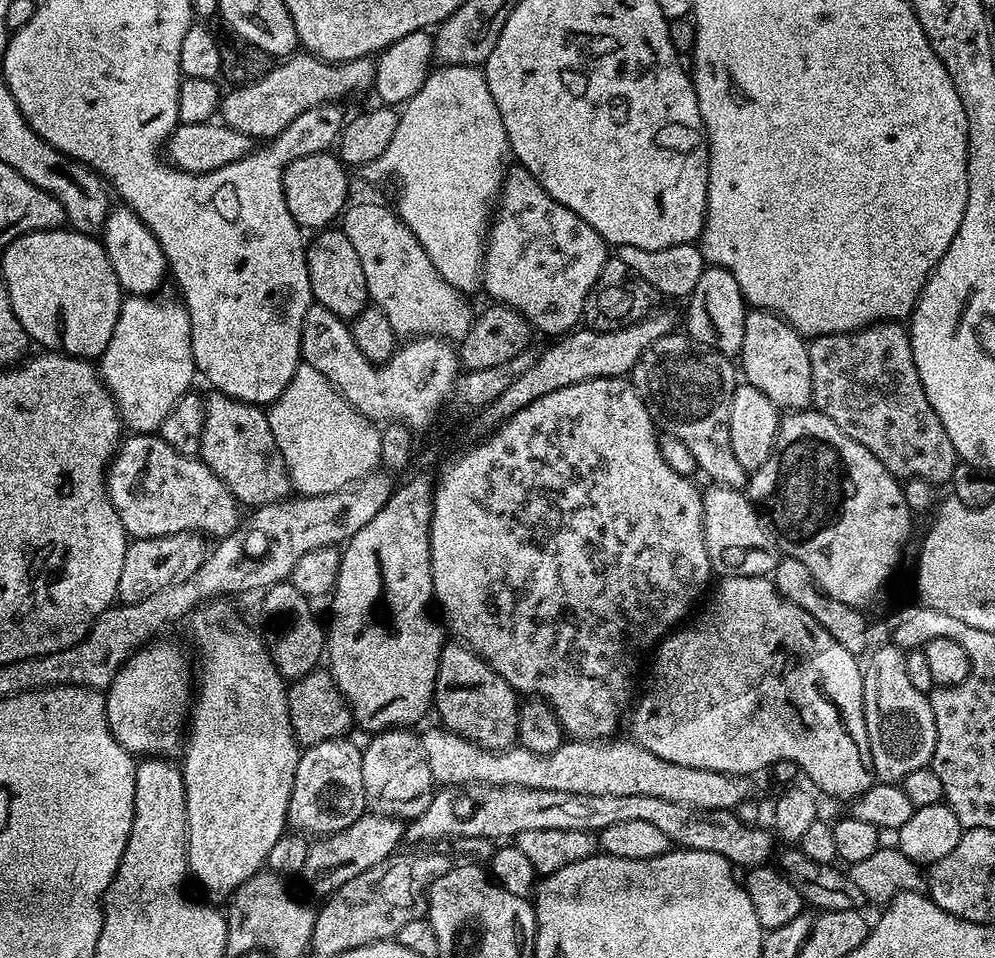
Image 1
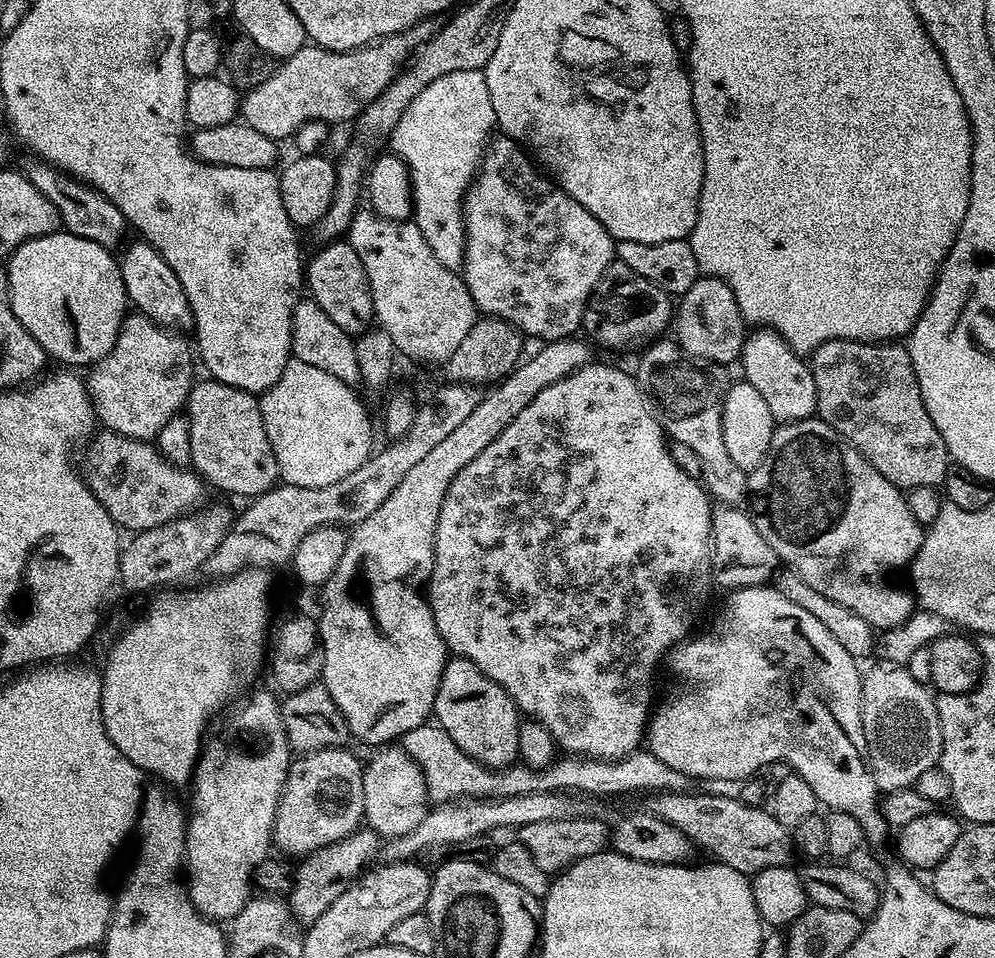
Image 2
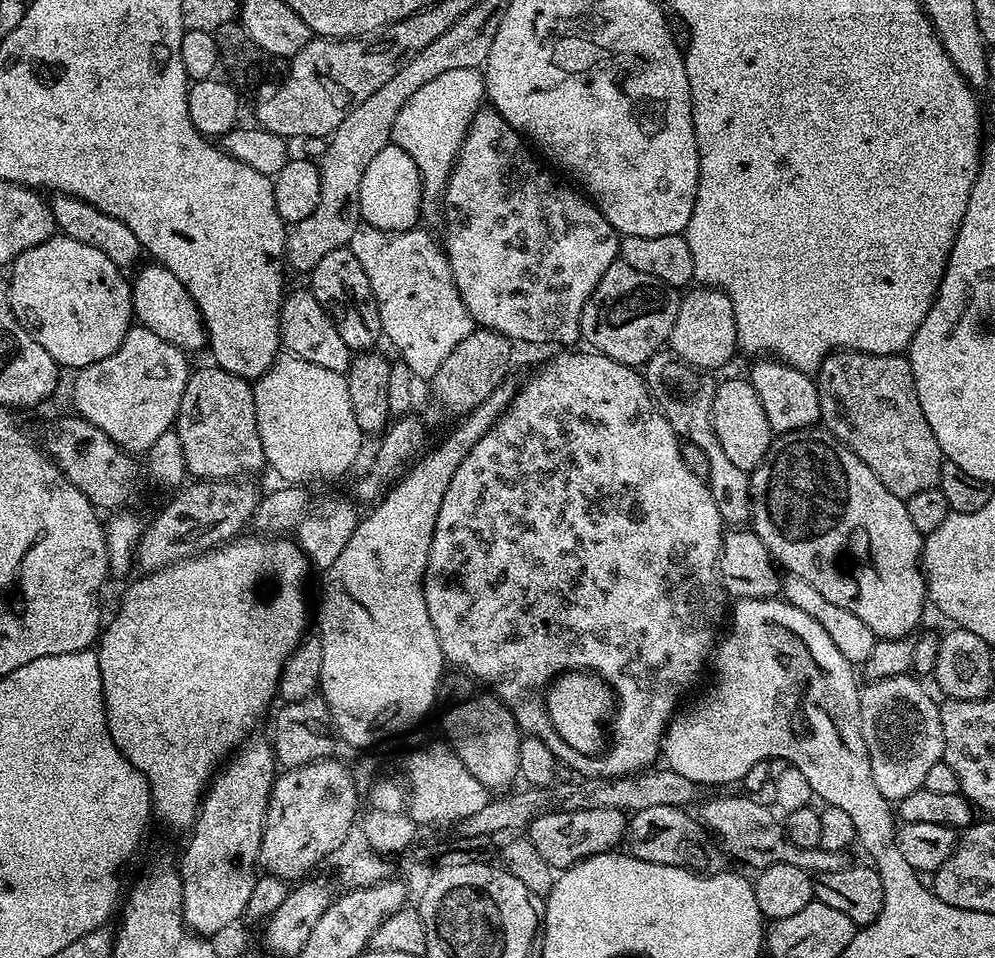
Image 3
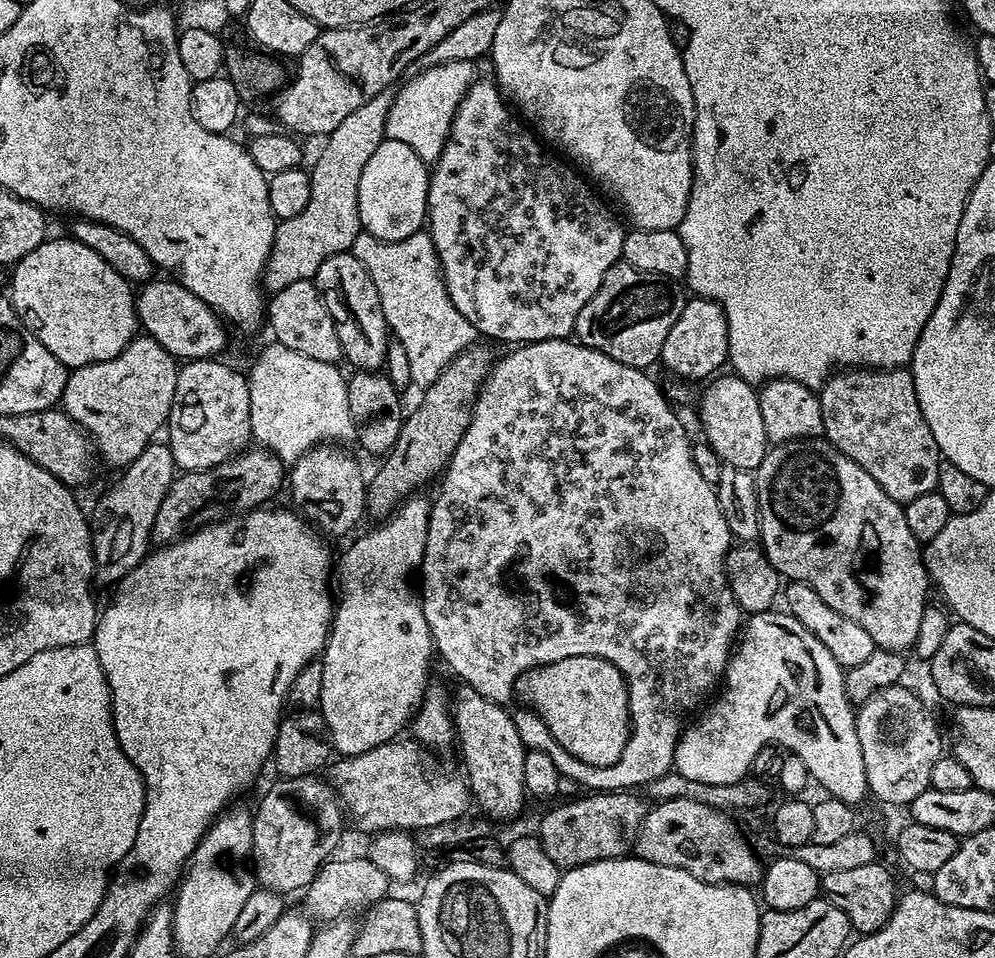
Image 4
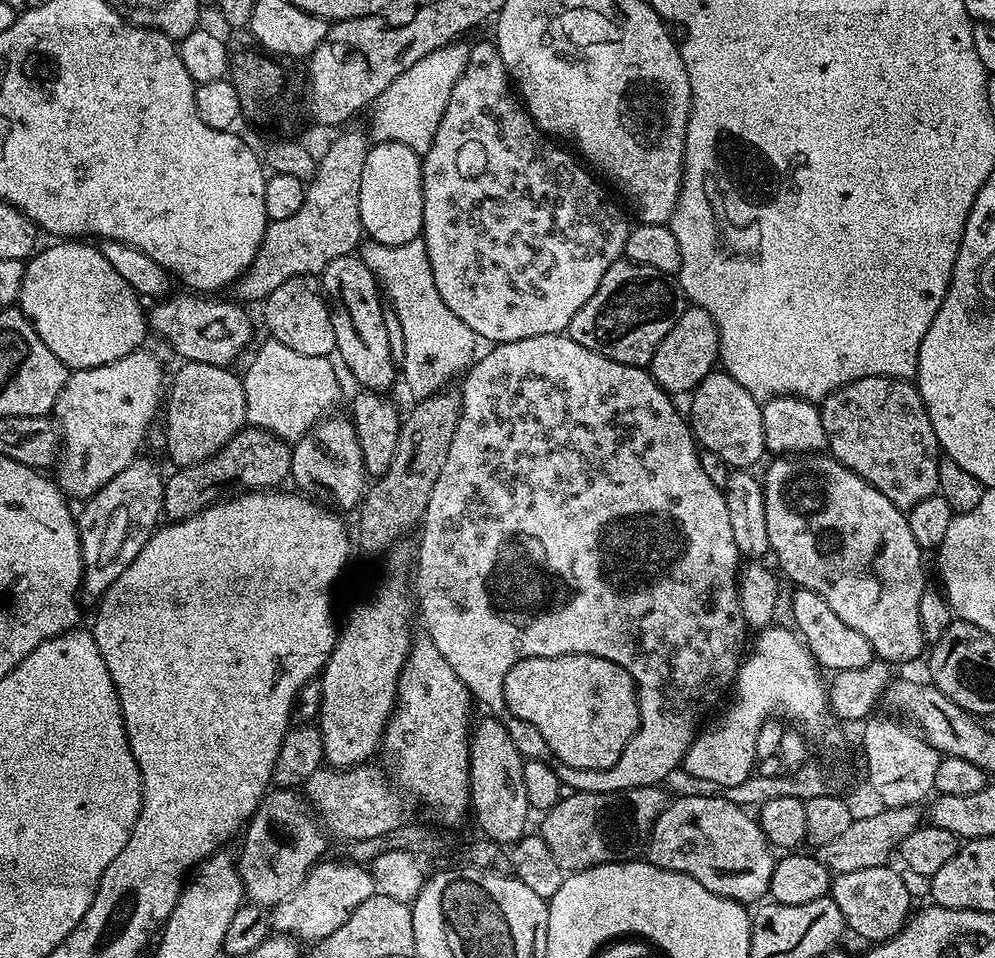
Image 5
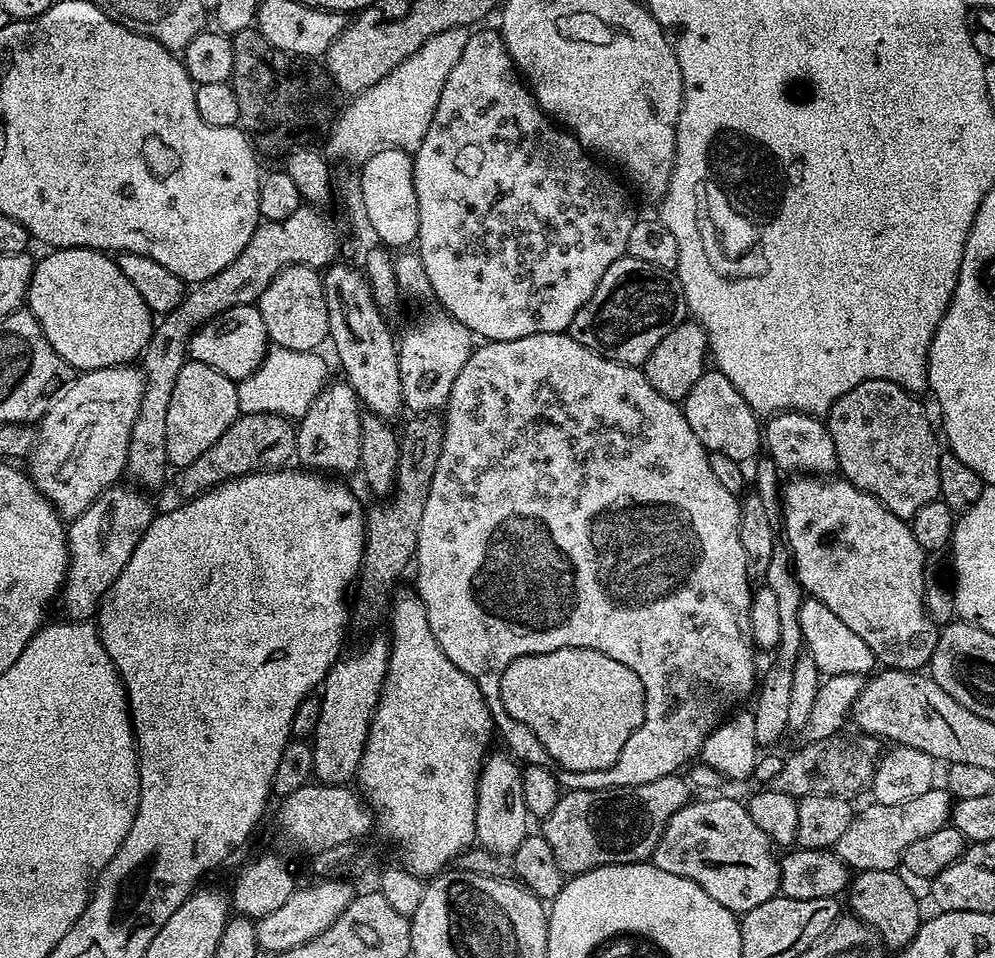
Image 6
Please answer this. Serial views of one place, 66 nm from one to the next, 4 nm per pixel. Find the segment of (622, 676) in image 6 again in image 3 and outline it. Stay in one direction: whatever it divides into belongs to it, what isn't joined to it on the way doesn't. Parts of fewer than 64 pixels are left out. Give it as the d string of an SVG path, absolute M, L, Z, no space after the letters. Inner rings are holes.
M586 670L567 672L549 685L545 700L555 732L566 742L568 748L587 756L599 755L605 749L606 723L615 709L615 695L603 679Z

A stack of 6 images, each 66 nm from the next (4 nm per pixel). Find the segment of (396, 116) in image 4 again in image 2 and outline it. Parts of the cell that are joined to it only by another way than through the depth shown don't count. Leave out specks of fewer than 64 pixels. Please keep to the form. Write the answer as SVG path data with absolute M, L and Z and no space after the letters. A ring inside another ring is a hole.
M454 70L442 78L430 82L418 98L406 106L402 118L394 126L390 137L391 151L408 168L412 179L411 219L422 230L422 238L434 250L434 258L442 266L456 270L464 263L464 196L472 183L489 147L496 128L494 106L490 106L490 90L486 90L486 78L481 70Z

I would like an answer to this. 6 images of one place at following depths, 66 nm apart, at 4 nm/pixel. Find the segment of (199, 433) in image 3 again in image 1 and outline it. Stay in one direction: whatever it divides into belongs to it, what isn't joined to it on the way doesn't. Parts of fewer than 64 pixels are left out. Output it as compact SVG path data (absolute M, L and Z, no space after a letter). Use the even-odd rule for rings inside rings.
M219 394L207 397L204 400L204 425L198 456L206 466L210 466L210 470L214 470L214 474L218 474L218 478L222 478L222 482L226 482L226 486L236 495L241 505L277 504L280 500L289 499L293 491L286 462L283 461L283 456L270 430L268 413L259 404L247 404Z

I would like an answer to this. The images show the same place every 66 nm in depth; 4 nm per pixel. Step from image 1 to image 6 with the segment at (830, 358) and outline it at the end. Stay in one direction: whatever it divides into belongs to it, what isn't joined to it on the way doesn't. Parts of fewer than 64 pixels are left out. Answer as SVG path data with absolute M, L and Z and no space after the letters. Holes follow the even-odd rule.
M867 380L842 394L826 413L839 475L882 502L890 514L907 521L940 494L942 444L937 429L934 424L932 429L923 406L916 400L919 399L913 393L894 382Z

